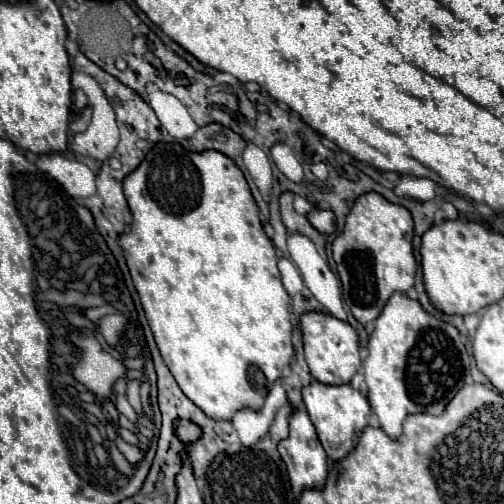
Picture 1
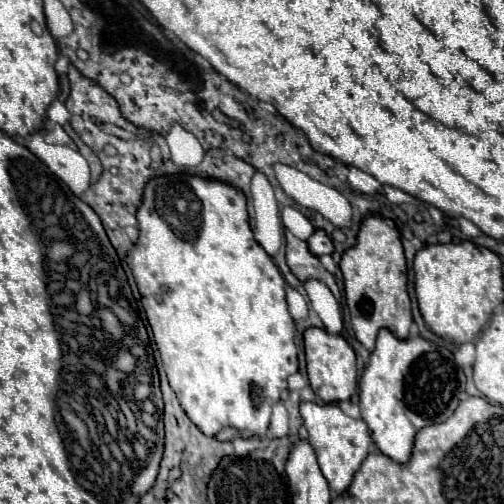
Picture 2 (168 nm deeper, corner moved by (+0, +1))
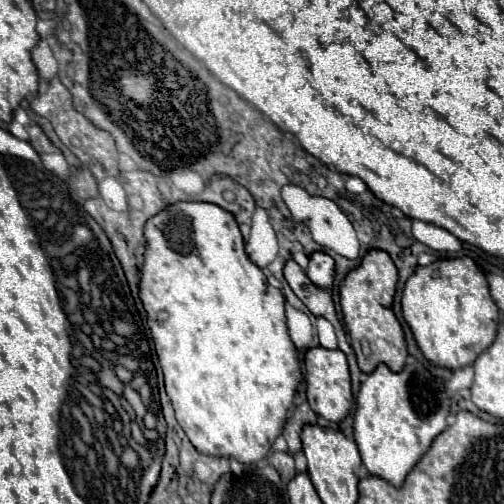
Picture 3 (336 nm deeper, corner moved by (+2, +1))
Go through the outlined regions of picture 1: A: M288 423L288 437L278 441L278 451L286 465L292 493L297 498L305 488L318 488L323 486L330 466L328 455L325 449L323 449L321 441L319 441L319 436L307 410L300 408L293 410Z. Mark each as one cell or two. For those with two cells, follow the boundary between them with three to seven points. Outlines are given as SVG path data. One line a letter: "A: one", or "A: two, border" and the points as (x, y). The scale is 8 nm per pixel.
A: one

